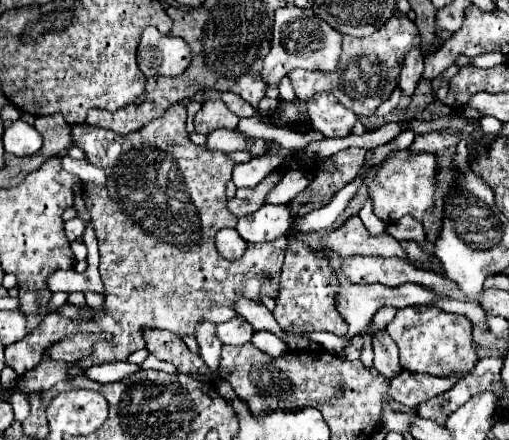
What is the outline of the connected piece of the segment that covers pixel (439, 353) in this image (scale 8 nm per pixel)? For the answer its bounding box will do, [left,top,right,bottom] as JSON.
[387,307,477,377]

